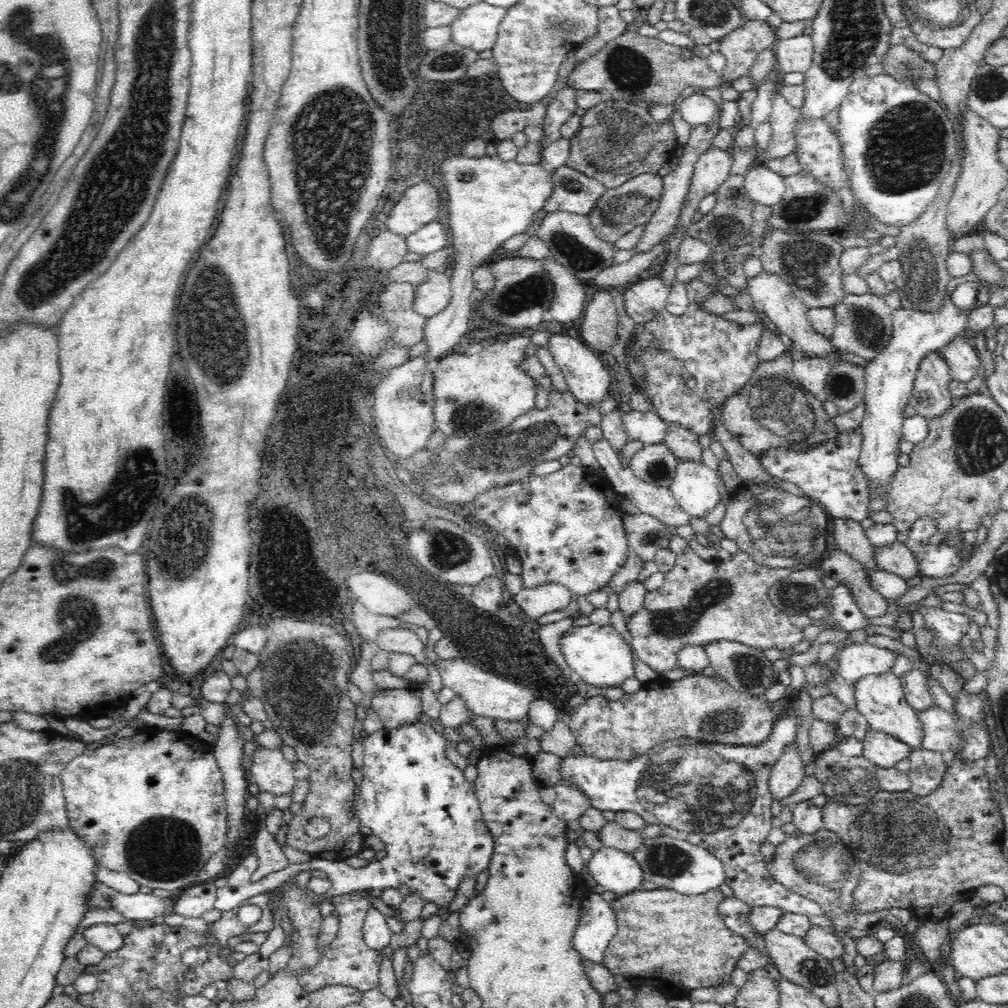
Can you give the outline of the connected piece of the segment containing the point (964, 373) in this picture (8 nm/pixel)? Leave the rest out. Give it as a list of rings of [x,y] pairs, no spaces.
[[[954,337],[942,348],[942,355],[950,367],[951,380],[966,383],[982,373],[979,352],[972,337]]]

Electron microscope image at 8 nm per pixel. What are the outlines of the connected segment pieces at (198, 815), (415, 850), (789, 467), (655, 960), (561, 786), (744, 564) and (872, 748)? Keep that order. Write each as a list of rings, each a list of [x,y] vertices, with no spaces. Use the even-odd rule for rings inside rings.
[[[140,729],[140,734],[136,733],[132,737],[119,738],[117,742],[104,743],[103,745],[88,746],[80,756],[73,758],[63,769],[60,775],[63,784],[63,792],[66,799],[66,812],[68,824],[74,831],[82,833],[86,837],[86,843],[92,845],[94,857],[100,862],[100,866],[105,866],[113,872],[124,872],[135,882],[151,889],[162,889],[174,891],[177,889],[187,889],[196,881],[196,877],[209,862],[212,856],[216,855],[222,848],[226,839],[226,797],[224,794],[224,777],[218,766],[218,761],[212,746],[203,740],[198,740],[190,736],[187,732],[146,732]]]
[[[418,722],[400,730],[381,728],[369,734],[363,745],[363,766],[360,768],[363,777],[356,811],[359,822],[386,844],[388,858],[368,863],[368,870],[358,870],[344,861],[312,857],[311,861],[290,863],[281,871],[252,883],[251,875],[258,868],[258,855],[252,850],[227,876],[228,884],[216,895],[213,908],[221,913],[232,913],[252,896],[275,891],[292,876],[311,871],[328,877],[332,883],[332,888],[322,894],[319,903],[355,891],[388,891],[390,888],[398,891],[400,884],[408,884],[424,904],[435,903],[439,909],[445,909],[454,902],[464,877],[477,878],[488,870],[493,856],[493,835],[483,820],[473,784],[466,781],[463,770],[446,757],[446,739],[436,733],[432,725]]]
[[[859,431],[853,434],[841,432],[837,439],[824,443],[821,447],[814,448],[812,452],[788,452],[778,448],[777,451],[769,452],[760,460],[766,472],[773,474],[774,478],[796,485],[813,503],[817,503],[822,507],[832,519],[851,518],[852,520],[866,523],[868,519],[867,502],[869,500],[869,490],[867,480],[864,479],[863,473],[860,472],[858,463],[862,442],[863,436]]]
[[[719,888],[700,895],[682,895],[668,889],[640,889],[630,895],[619,895],[610,902],[618,928],[604,952],[604,966],[615,976],[626,976],[632,982],[648,984],[654,980],[660,984],[660,980],[674,978],[674,997],[688,996],[697,988],[730,984],[732,971],[748,945],[724,925],[720,910],[723,900]],[[654,972],[686,974],[658,976]]]
[[[559,780],[555,786],[556,799],[553,802],[553,812],[566,822],[579,820],[584,811],[591,807],[588,797],[571,780]]]
[[[691,547],[684,554],[677,554],[674,568],[665,574],[664,583],[658,590],[648,591],[642,608],[626,619],[626,626],[632,636],[631,646],[643,662],[659,676],[664,670],[680,668],[678,652],[684,646],[702,647],[710,643],[729,640],[759,650],[778,648],[788,653],[802,642],[803,630],[790,622],[790,615],[772,603],[768,589],[779,580],[785,579],[791,568],[774,569],[756,563],[748,553],[736,552],[728,561],[706,561]]]
[[[868,729],[863,742],[863,755],[876,767],[892,768],[910,754],[912,748],[906,743],[883,732]]]

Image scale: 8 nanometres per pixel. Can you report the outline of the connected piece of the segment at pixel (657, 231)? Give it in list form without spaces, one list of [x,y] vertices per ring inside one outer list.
[[[714,100],[714,104],[718,106],[712,120],[706,122],[706,124],[699,124],[690,131],[689,139],[680,150],[674,151],[672,156],[672,168],[666,176],[663,176],[663,195],[658,206],[658,210],[654,212],[654,216],[648,219],[645,224],[645,229],[641,239],[636,244],[635,248],[638,253],[648,252],[652,250],[652,247],[658,244],[667,236],[668,233],[674,229],[674,226],[678,224],[678,219],[681,216],[681,211],[686,200],[686,195],[689,191],[690,181],[693,178],[694,166],[696,166],[697,160],[709,150],[710,145],[713,144],[714,139],[722,130],[722,104],[718,104],[718,100]]]

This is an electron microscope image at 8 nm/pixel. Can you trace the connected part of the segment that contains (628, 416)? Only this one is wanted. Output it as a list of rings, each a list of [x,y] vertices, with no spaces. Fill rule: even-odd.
[[[654,411],[624,412],[622,423],[629,441],[640,441],[644,445],[650,445],[662,444],[666,438],[668,426]]]

